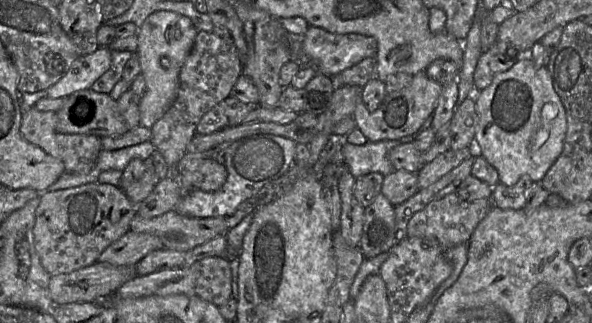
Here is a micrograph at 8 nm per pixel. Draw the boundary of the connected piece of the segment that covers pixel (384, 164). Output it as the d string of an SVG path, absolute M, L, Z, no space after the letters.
M434 113L427 118L417 132L399 140L368 141L364 145L343 142L341 146L341 160L355 178L374 172L387 176L395 171L388 158L389 151L400 144L412 143L421 133L430 128L433 119Z

